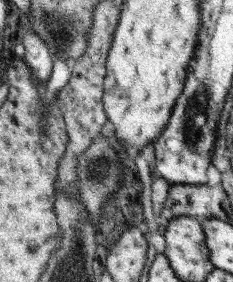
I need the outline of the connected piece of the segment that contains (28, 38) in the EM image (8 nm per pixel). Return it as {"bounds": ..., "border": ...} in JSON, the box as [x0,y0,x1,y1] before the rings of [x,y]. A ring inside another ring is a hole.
{"bounds":[24,30,53,83],"border":[[[28,30],[24,34],[25,54],[24,63],[27,64],[32,76],[35,77],[36,83],[47,83],[53,69],[51,49],[39,38],[35,32]]]}

